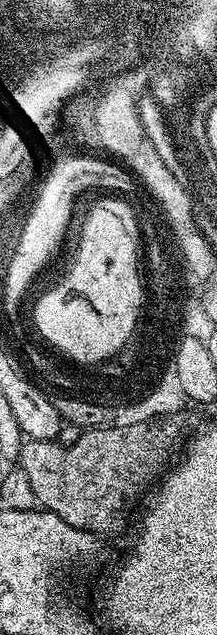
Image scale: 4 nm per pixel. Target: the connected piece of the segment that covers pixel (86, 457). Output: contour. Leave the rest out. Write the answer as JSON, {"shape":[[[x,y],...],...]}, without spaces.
{"shape":[[[74,399],[74,403],[70,401],[68,407],[68,415],[72,417],[70,425],[86,429],[82,431],[83,435],[67,447],[62,441],[41,443],[26,439],[16,459],[22,462],[24,478],[32,485],[35,500],[45,510],[56,513],[60,521],[68,521],[68,525],[76,529],[102,537],[105,531],[121,525],[130,499],[136,498],[142,490],[149,492],[149,483],[153,484],[167,470],[166,459],[175,458],[174,446],[182,435],[182,427],[164,417],[157,427],[134,426],[124,432],[93,434],[88,428],[110,419],[110,411],[102,411],[102,407],[94,405],[82,407],[82,401],[78,399]]]}

